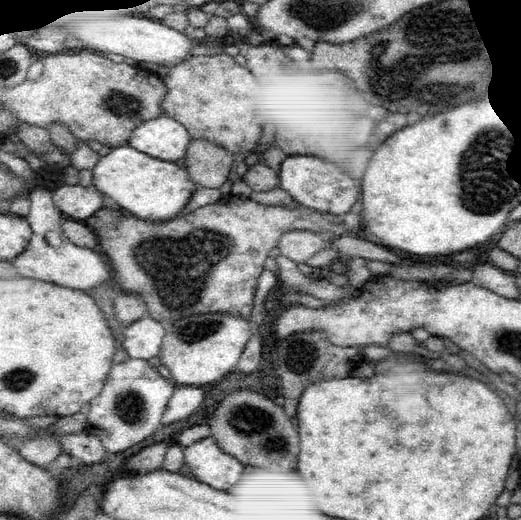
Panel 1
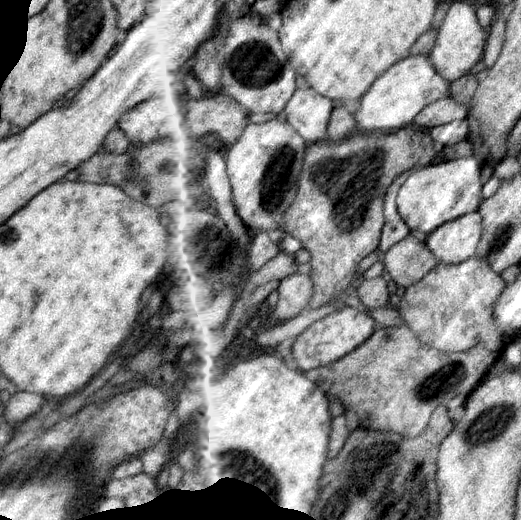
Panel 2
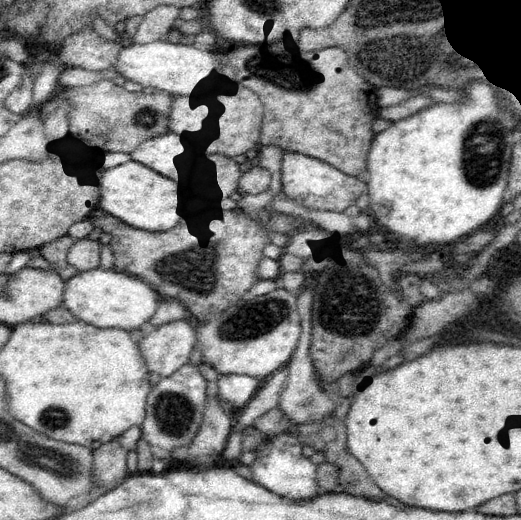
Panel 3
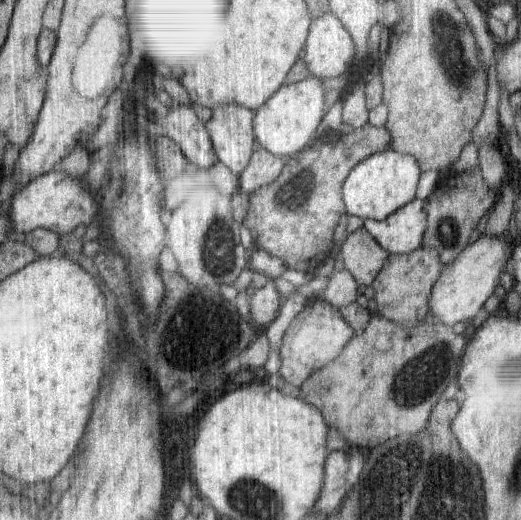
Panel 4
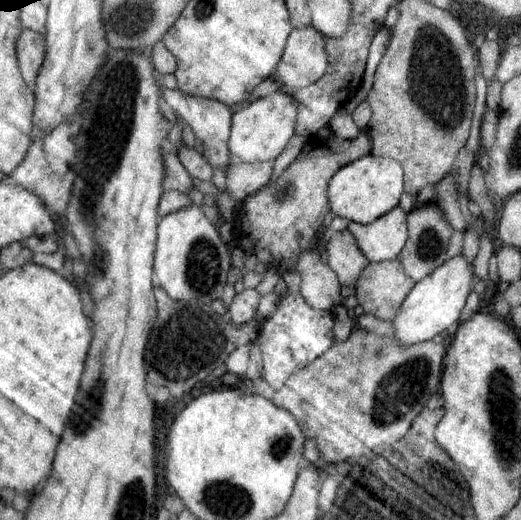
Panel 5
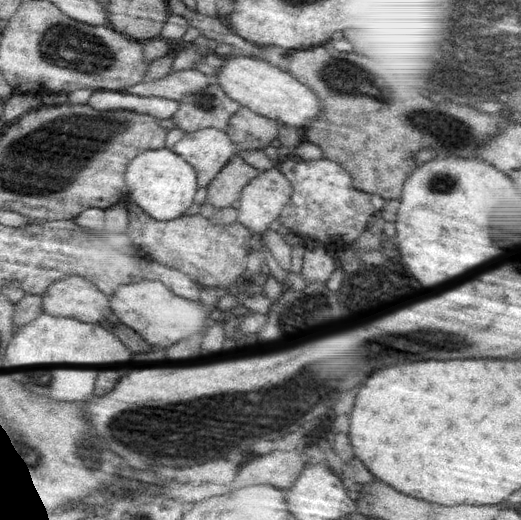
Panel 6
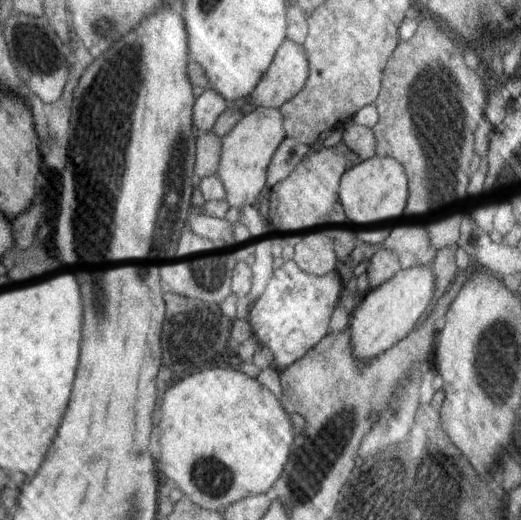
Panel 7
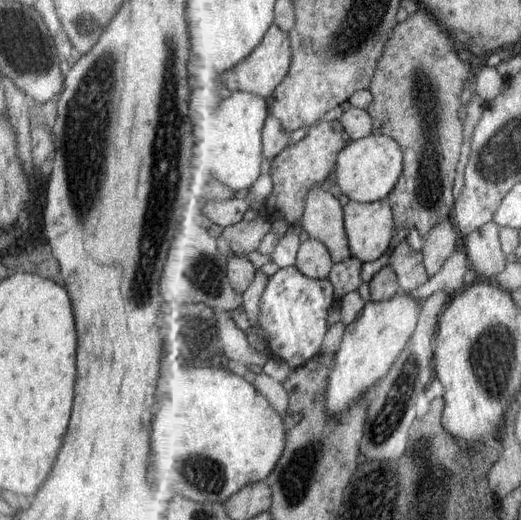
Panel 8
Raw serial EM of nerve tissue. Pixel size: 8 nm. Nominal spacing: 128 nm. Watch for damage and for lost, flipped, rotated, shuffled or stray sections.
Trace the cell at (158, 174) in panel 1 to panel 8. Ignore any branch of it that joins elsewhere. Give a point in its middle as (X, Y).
(367, 169)

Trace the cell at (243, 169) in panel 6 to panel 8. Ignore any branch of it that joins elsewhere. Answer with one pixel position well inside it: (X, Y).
(323, 219)

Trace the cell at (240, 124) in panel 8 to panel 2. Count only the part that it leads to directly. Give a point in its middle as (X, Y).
(394, 100)

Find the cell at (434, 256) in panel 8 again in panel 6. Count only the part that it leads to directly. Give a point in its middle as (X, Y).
(176, 86)

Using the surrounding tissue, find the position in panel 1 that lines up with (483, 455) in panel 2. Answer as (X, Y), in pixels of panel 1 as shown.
(333, 5)

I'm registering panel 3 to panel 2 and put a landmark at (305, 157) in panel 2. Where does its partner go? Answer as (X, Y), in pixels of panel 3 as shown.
(205, 317)

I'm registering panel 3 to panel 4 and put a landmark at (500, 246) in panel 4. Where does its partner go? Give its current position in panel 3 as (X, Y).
(146, 64)

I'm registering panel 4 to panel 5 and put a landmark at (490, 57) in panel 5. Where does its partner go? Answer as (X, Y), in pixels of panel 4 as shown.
(502, 51)

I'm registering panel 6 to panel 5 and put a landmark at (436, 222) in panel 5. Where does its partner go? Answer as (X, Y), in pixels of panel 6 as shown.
(169, 100)

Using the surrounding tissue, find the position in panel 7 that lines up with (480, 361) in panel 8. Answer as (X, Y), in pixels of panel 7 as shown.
(475, 352)

